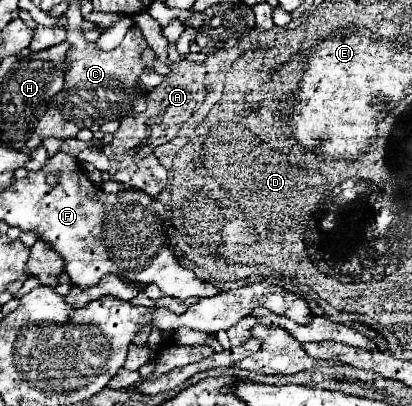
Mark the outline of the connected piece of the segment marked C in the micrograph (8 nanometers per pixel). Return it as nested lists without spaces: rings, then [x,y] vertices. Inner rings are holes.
[[[137,26],[129,28],[121,44],[107,52],[97,46],[97,42],[85,40],[81,30],[67,30],[67,42],[71,44],[67,52],[67,72],[65,72],[65,86],[53,98],[47,114],[39,118],[35,132],[27,140],[27,148],[35,150],[45,138],[55,136],[61,140],[75,138],[79,130],[91,128],[93,124],[103,124],[111,120],[121,120],[129,114],[139,114],[147,108],[147,92],[139,84],[139,76],[143,70],[153,70],[157,54],[149,48],[143,40],[141,30]]]

